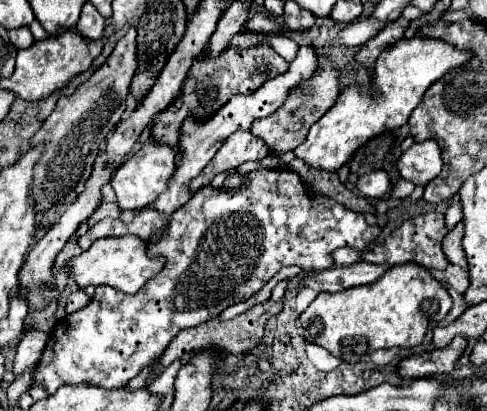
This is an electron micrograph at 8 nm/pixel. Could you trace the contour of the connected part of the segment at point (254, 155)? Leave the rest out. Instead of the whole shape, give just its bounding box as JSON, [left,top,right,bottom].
[190,131,270,193]

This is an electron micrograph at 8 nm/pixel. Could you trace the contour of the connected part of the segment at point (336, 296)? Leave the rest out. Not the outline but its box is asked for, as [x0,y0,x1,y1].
[300,263,452,363]

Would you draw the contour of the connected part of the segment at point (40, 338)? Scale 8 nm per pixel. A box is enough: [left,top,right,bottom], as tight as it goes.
[14,331,48,375]

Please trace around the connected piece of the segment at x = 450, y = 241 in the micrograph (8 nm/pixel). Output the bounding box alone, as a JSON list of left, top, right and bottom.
[442,223,466,267]

